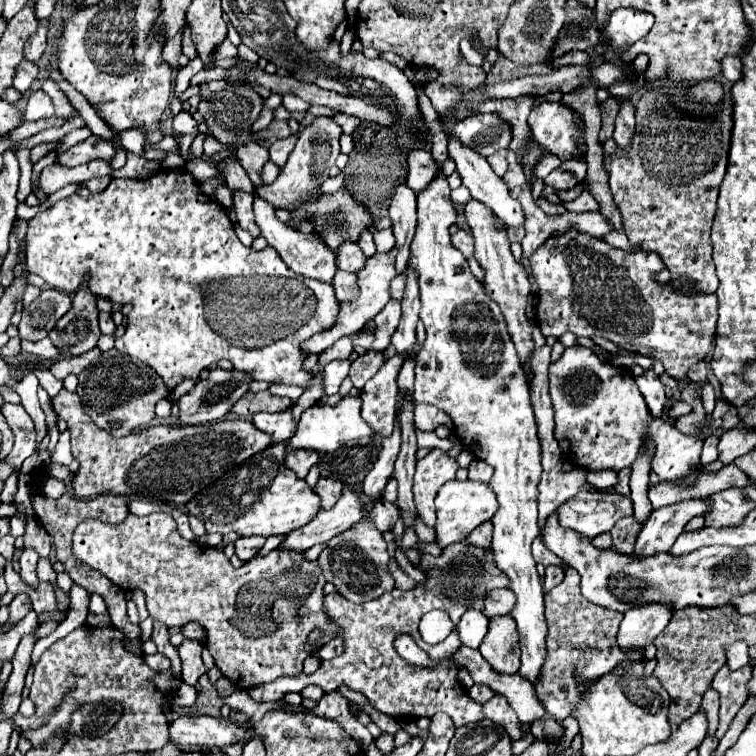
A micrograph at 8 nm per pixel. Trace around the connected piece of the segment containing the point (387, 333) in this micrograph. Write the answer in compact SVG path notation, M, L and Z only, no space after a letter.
M390 300L384 310L378 312L378 316L374 318L376 330L374 330L374 342L370 346L372 352L384 352L390 346L390 338L396 332L400 322L400 302L398 300Z

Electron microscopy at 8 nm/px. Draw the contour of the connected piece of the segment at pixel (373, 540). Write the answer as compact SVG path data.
M360 520L358 524L354 524L352 530L334 536L328 542L328 548L324 548L324 552L320 554L318 562L326 580L332 582L336 590L350 602L362 604L394 588L394 578L388 572L390 554L386 550L386 540L370 520Z

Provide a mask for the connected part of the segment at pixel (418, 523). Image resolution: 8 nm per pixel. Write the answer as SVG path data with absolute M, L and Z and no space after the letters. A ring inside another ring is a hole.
M416 516L414 529L418 539L424 543L432 543L436 539L436 534L433 528L426 526L419 516Z

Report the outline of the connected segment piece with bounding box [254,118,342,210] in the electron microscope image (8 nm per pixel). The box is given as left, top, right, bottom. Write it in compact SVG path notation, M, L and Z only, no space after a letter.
M314 118L298 136L298 142L292 150L292 154L288 156L286 166L280 170L280 176L276 178L274 184L270 186L256 186L254 192L270 202L274 208L286 208L292 210L308 200L314 200L314 192L318 190L318 186L328 178L328 170L334 166L338 154L340 154L340 134L342 128L340 124L336 124L332 118Z

